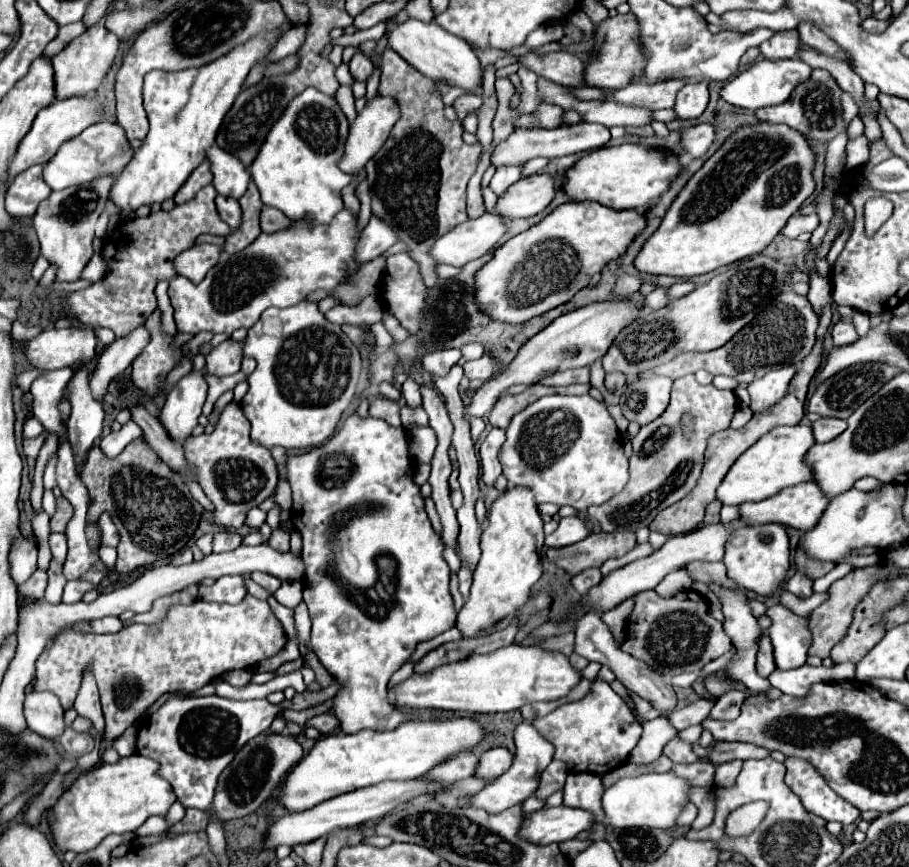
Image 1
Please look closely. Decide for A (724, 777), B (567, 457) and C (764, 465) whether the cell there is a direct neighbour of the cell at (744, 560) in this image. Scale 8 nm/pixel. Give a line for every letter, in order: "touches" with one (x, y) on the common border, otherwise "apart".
A: apart
B: apart
C: apart

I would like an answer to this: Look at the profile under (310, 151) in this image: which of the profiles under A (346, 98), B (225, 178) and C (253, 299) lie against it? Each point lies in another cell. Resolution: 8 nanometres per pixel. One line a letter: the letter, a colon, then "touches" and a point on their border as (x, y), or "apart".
A: touches (341, 109)
B: touches (249, 173)
C: touches (318, 223)

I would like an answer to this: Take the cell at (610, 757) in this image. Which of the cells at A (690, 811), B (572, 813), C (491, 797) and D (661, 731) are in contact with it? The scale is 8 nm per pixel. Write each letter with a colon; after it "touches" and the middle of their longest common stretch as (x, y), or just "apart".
A: apart
B: apart
C: touches (544, 738)
D: touches (637, 742)

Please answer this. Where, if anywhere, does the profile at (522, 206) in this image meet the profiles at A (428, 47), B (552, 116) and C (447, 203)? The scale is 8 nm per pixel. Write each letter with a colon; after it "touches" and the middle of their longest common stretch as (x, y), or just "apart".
A: apart
B: apart
C: apart

